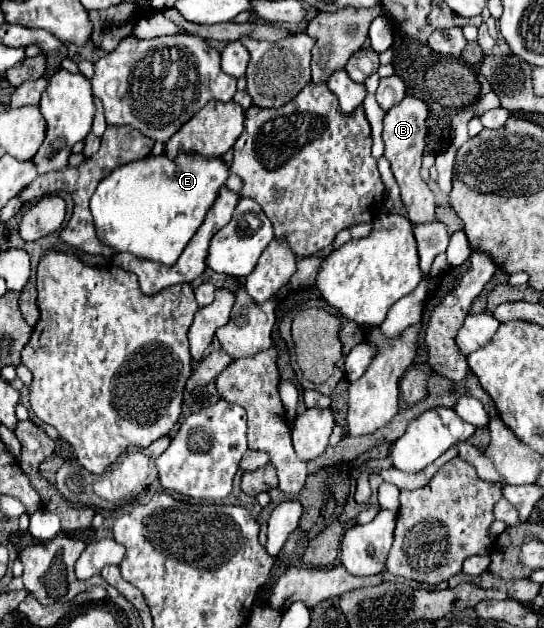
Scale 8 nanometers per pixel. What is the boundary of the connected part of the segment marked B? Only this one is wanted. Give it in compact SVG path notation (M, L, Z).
M405 96L397 106L393 106L383 118L383 144L385 144L385 158L391 164L395 180L401 188L401 200L409 210L409 220L413 224L425 224L435 220L435 196L429 186L421 180L421 156L425 150L425 136L427 136L427 104L419 98Z

